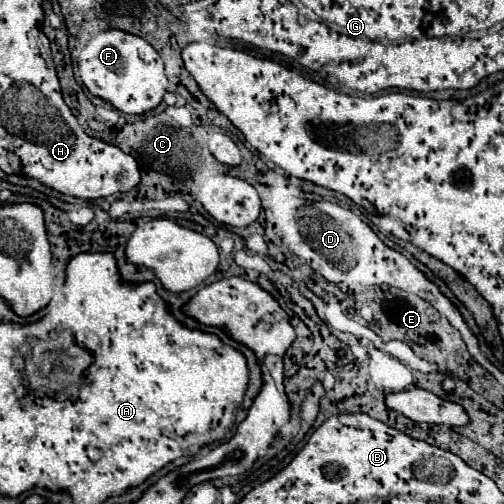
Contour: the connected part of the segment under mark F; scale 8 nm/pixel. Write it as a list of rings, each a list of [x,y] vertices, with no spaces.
[[[120,30],[100,32],[86,44],[78,56],[78,74],[92,96],[106,100],[124,114],[144,114],[156,108],[168,92],[168,78],[158,52],[144,38]]]

